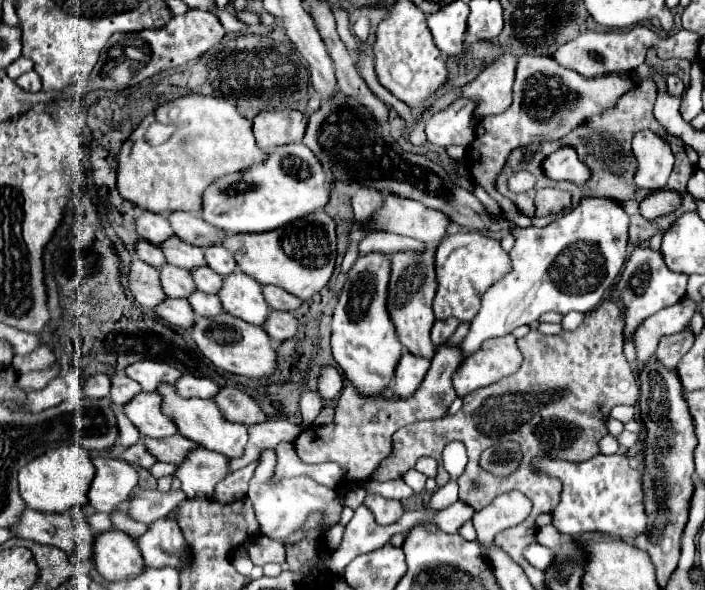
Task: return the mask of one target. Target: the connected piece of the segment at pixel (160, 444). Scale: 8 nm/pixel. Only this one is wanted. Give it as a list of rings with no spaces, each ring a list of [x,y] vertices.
[[[175,434],[169,438],[161,438],[161,440],[153,440],[153,438],[145,438],[145,446],[147,450],[161,462],[169,462],[169,464],[181,464],[185,460],[185,456],[193,450],[199,448],[193,440]]]

